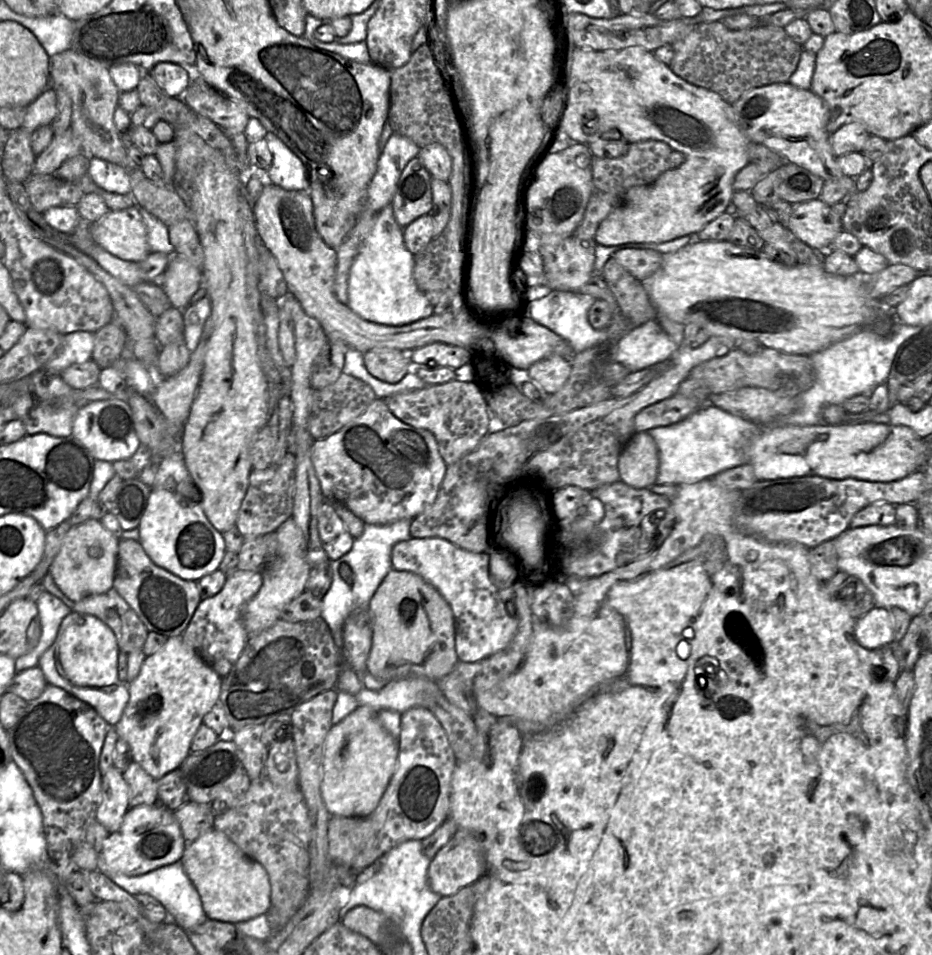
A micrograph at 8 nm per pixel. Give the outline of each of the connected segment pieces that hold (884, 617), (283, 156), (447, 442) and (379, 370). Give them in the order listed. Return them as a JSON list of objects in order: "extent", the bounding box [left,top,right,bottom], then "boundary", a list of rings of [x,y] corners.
[{"extent":[854,607,894,650],"boundary":[[[874,607],[856,620],[854,635],[857,642],[869,650],[878,650],[894,639],[890,609]]]},{"extent":[265,132,310,193],"boundary":[[[267,132],[265,140],[272,153],[268,181],[286,190],[307,193],[310,181],[301,159],[273,132]]]},{"extent":[384,379,491,466],"boundary":[[[453,379],[423,389],[398,393],[384,399],[391,413],[410,426],[430,431],[447,466],[452,465],[477,448],[490,432],[491,414],[485,396],[466,379]]]},{"extent":[364,348,416,383],"boundary":[[[391,348],[368,351],[364,365],[372,376],[388,383],[399,382],[408,372],[416,372],[409,352]]]}]

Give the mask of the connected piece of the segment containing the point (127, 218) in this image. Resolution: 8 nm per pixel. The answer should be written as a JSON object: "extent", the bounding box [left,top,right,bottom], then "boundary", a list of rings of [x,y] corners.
{"extent":[90,204,151,264],"boundary":[[[136,204],[124,210],[110,210],[99,220],[90,223],[90,232],[96,244],[121,260],[138,264],[151,253],[146,226]]]}

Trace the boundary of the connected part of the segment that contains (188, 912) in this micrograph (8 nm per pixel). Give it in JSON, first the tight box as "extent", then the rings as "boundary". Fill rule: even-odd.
{"extent":[98,857,207,931],"boundary":[[[98,857],[98,869],[130,895],[144,893],[159,900],[167,910],[169,920],[175,922],[184,931],[198,926],[207,920],[200,895],[185,873],[180,860],[145,874],[128,876],[121,873],[107,873],[105,862]]]}

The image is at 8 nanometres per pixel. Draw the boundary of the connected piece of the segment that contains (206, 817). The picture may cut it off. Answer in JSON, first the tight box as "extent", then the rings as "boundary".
{"extent":[174,801,216,843],"boundary":[[[187,801],[174,811],[174,815],[187,843],[214,828],[216,814],[209,803]]]}

